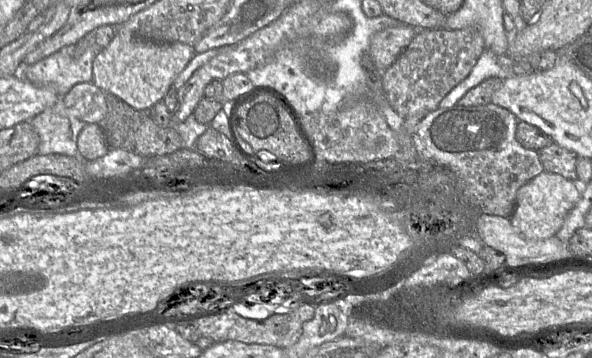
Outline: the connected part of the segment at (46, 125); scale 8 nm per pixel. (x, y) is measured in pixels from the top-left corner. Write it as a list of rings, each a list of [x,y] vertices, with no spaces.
[[[57,104],[44,110],[30,120],[39,135],[38,153],[78,156],[79,133],[86,124],[75,117],[58,113]]]

